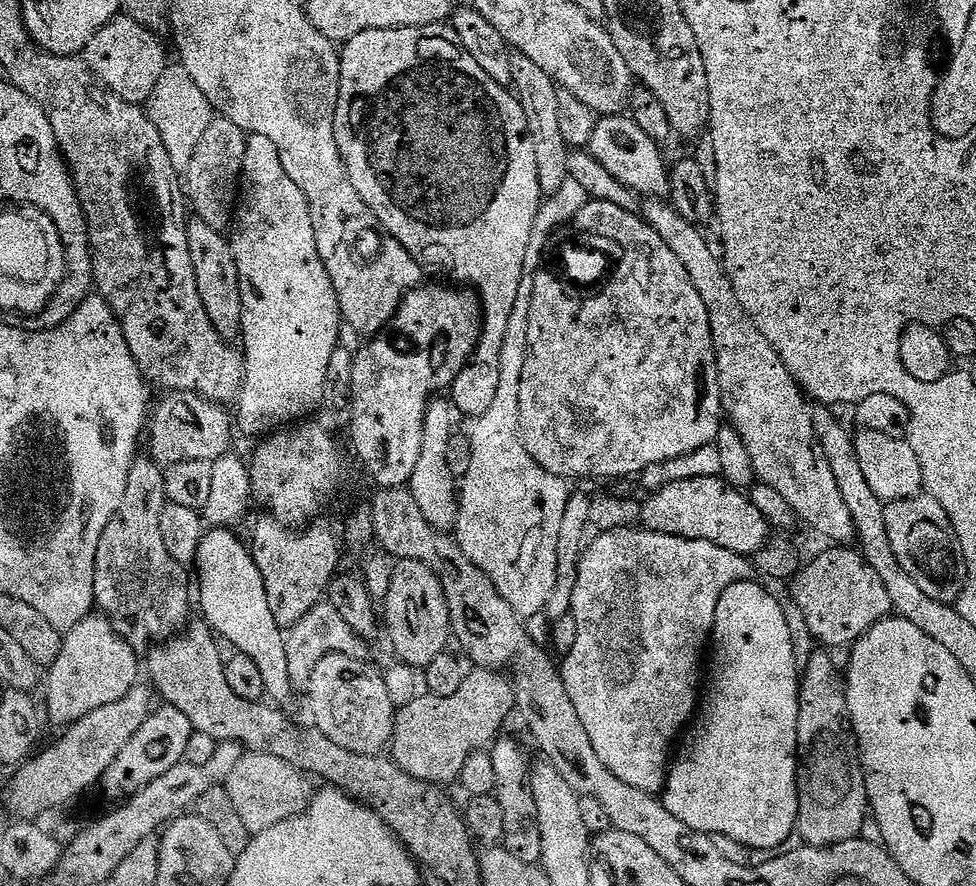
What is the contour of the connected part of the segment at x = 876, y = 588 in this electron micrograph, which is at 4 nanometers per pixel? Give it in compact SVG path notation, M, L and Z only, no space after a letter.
M852 546L829 547L829 552L814 557L809 564L807 561L794 580L796 604L804 615L804 624L809 634L820 643L817 645L828 650L847 649L880 620L889 619L892 612L890 594L886 594L882 578L878 578L876 571L855 547L848 547Z

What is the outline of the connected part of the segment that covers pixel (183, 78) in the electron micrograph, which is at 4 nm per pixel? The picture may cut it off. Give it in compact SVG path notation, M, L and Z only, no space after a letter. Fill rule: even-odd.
M183 70L165 71L158 86L154 90L152 99L146 105L146 111L154 126L162 134L162 142L166 146L166 154L170 154L170 162L177 173L187 173L190 162L195 157L198 144L202 138L206 138L206 130L210 130L214 119L214 109L212 104L198 90L194 78Z

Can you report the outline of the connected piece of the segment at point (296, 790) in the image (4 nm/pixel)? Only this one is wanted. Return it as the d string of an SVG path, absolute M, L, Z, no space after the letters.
M246 754L230 774L226 785L230 794L230 802L234 802L234 810L238 810L238 818L246 822L246 830L250 834L270 830L278 822L294 818L308 807L310 791L304 781L305 773L291 760L283 756L271 754Z

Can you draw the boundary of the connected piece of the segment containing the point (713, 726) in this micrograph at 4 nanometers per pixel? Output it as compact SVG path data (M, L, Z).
M741 582L730 586L718 602L710 641L712 677L709 680L707 677L706 687L703 689L702 699L699 701L698 711L694 716L694 723L687 729L686 735L683 737L683 740L685 739L684 749L680 753L677 751L671 761L664 781L662 803L674 818L678 818L678 822L690 826L690 830L695 832L703 832L704 835L713 838L725 836L726 839L733 840L736 844L745 844L748 848L776 848L794 836L800 818L800 790L796 786L796 773L798 771L796 739L798 738L802 672L798 664L796 668L796 644L792 641L792 628L788 625L788 616L784 613L783 606L762 585L752 583Z

